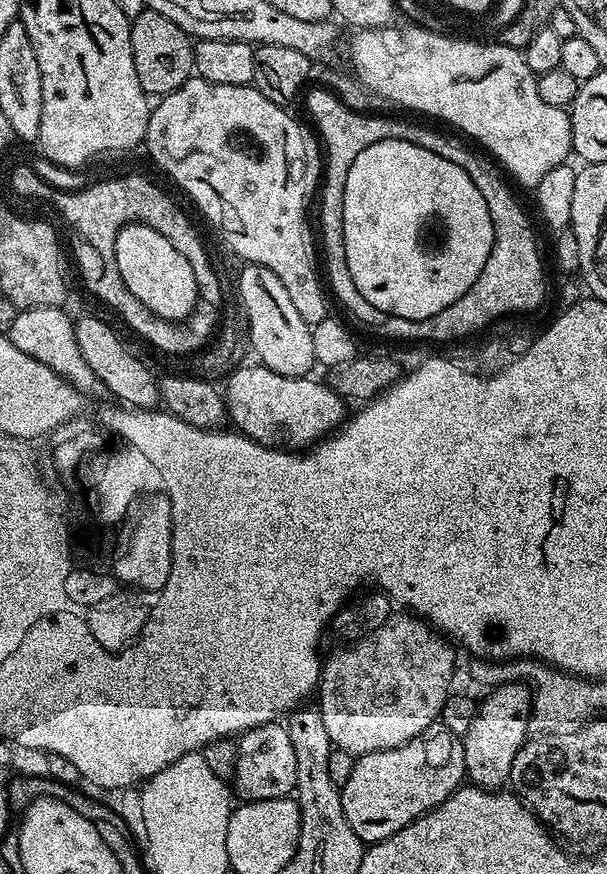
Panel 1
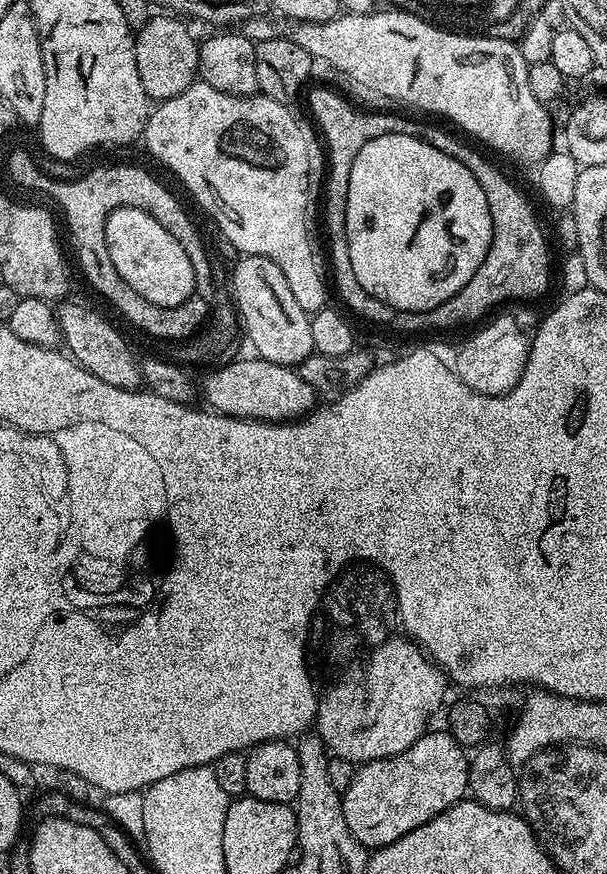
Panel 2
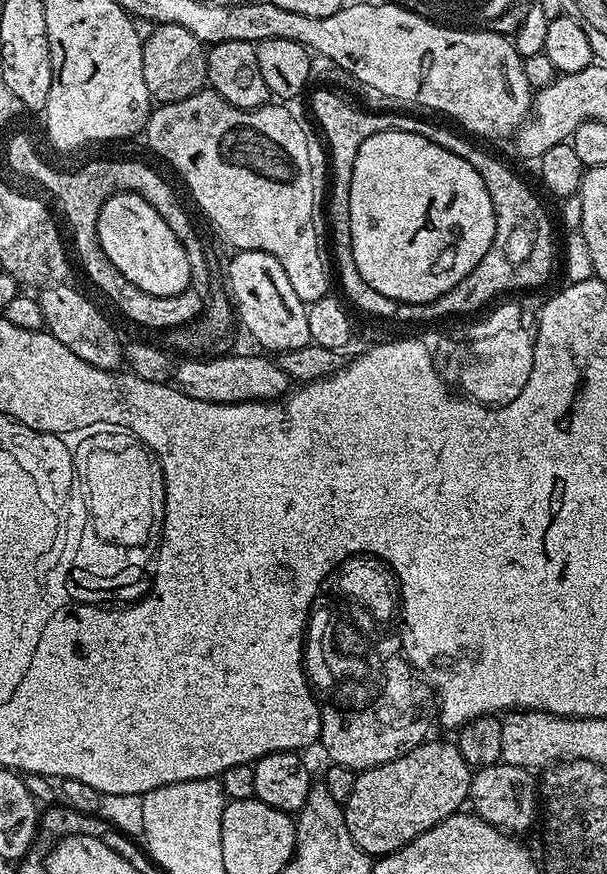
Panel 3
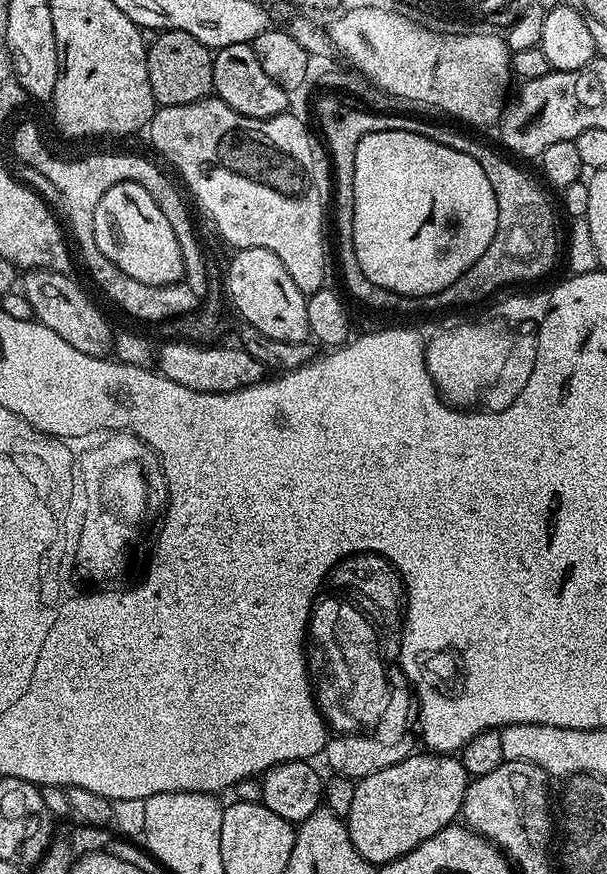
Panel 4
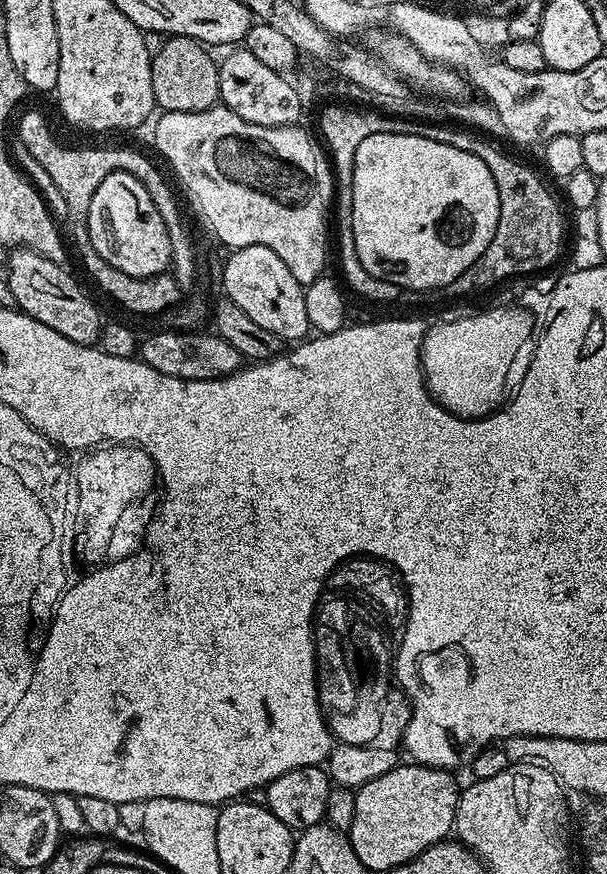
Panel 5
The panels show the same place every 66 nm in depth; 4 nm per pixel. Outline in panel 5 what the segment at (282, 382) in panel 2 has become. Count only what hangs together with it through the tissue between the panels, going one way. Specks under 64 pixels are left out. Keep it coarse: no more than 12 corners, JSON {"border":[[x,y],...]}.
{"border":[[153,331],[138,356],[158,374],[213,380],[242,366],[207,331]]}

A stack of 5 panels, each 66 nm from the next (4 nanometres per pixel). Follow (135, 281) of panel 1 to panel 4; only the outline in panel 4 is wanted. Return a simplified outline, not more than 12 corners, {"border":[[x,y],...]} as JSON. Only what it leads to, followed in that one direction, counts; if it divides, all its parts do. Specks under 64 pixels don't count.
{"border":[[134,182],[98,198],[94,242],[130,278],[183,281],[166,214]]}

